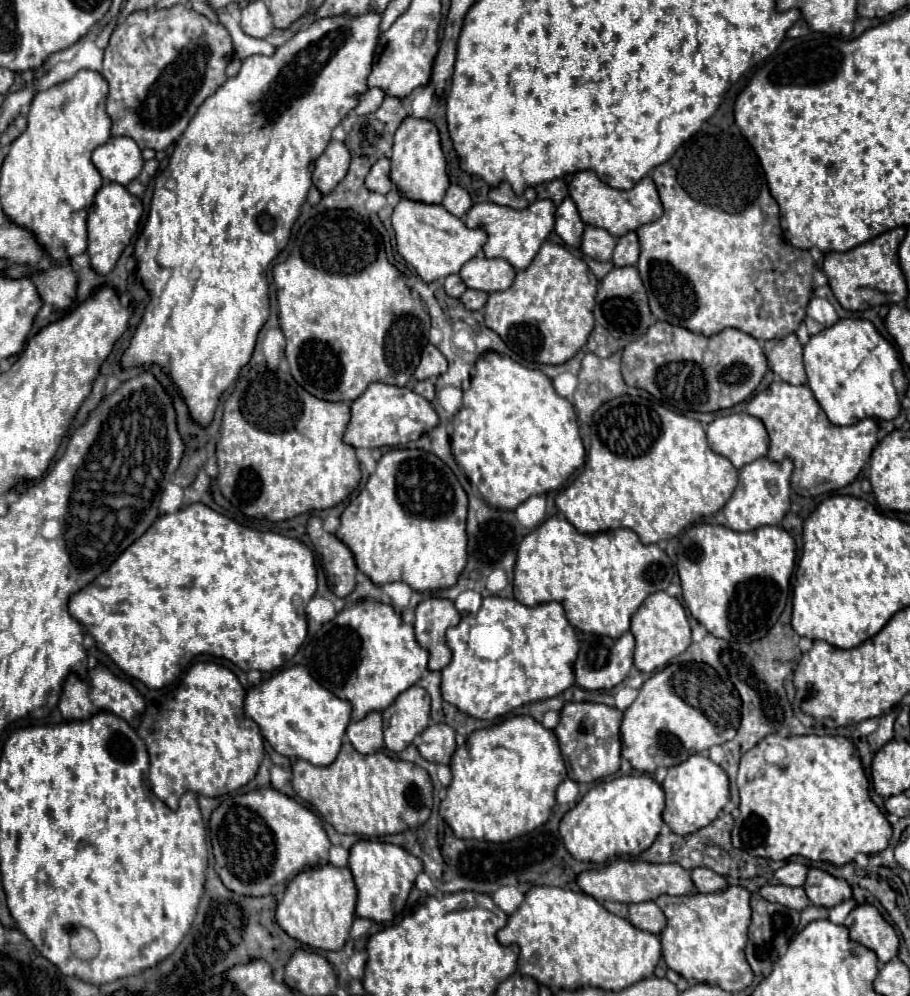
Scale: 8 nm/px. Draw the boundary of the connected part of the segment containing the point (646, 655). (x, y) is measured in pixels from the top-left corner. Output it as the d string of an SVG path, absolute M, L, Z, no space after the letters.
M657 591L641 603L641 607L631 617L631 633L635 637L635 667L643 673L653 673L657 669L667 667L667 663L683 653L691 643L691 629L687 623L687 615L683 605L669 597L665 591Z

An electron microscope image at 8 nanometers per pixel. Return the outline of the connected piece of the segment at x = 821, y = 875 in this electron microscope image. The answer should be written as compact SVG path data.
M809 869L807 881L803 885L809 901L821 907L833 907L841 901L851 899L851 887L845 879L837 879L821 869Z

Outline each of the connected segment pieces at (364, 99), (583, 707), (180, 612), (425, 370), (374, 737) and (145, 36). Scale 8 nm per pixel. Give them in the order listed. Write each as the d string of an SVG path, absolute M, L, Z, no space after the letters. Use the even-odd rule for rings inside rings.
M371 87L365 95L359 97L359 105L355 107L355 113L367 115L367 113L377 111L377 107L383 103L383 97L385 97L385 93L379 87Z
M565 703L561 709L559 723L555 727L561 753L567 757L573 771L569 777L579 783L591 783L601 777L609 777L619 771L621 765L621 739L619 739L619 725L623 713L617 707L609 707L603 703Z
M191 503L175 513L167 513L167 515L159 515L157 521L153 523L153 527L149 527L149 531L145 531L145 535L141 535L141 539L133 541L111 565L109 569L97 577L93 583L89 583L89 587L77 591L75 595L71 595L69 599L69 613L87 627L87 631L95 637L95 643L101 651L105 651L127 675L143 681L147 687L151 689L161 689L165 685L171 685L177 681L177 677L181 675L181 671L189 665L189 661L195 655L201 653L209 653L209 655L217 655L217 657L225 657L229 661L233 661L237 667L241 667L243 671L249 669L259 669L259 671L275 671L279 669L285 661L289 661L299 645L303 643L305 635L307 635L307 615L305 615L305 603L307 599L311 599L315 595L317 589L317 577L315 577L315 565L313 565L313 553L311 549L293 537L285 537L279 533L271 533L271 531L257 531L251 527L245 527L217 511L213 511L211 507L203 505L203 503ZM299 595L303 599L303 603L297 607L293 603L293 597Z
M427 345L425 351L421 353L421 363L417 365L413 377L415 379L429 379L429 377L437 377L441 373L447 371L447 359L445 355L435 347L435 345Z
M371 711L361 721L351 721L347 727L347 739L359 753L375 753L383 747L383 723L381 713Z
M173 5L167 9L135 11L113 31L103 59L103 77L109 83L107 113L113 121L113 135L131 137L141 149L165 149L175 143L185 131L199 105L213 95L225 81L225 67L231 61L231 35L223 23L213 23L187 5Z

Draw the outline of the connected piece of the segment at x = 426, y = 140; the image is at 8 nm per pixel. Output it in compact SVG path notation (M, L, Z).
M413 115L405 117L399 129L395 131L393 155L391 155L391 181L399 187L401 195L423 201L423 203L441 203L449 187L447 161L441 151L439 131L429 119L417 119Z

